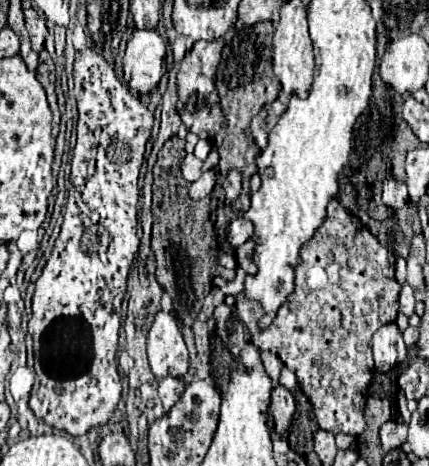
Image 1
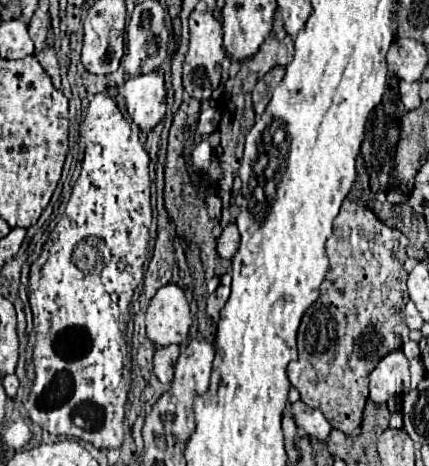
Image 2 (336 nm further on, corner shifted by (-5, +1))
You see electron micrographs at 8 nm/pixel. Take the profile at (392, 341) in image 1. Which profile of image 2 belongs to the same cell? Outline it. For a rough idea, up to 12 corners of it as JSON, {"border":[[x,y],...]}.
{"border":[[388,353],[370,373],[370,399],[402,393],[406,355]]}

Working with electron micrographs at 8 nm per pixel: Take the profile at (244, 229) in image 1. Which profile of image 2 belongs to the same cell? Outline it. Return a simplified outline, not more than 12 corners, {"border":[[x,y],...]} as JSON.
{"border":[[236,225],[224,227],[218,239],[218,255],[232,259],[238,251]]}

